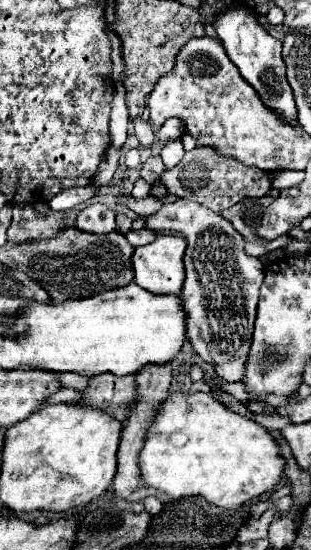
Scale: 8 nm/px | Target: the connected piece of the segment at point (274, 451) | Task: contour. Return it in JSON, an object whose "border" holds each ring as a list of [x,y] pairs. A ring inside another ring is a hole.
{"border":[[[171,391],[167,399],[153,411],[155,417],[145,431],[143,449],[139,453],[139,469],[147,487],[163,491],[169,499],[201,495],[221,509],[239,509],[245,501],[269,491],[283,475],[283,459],[269,431],[237,413],[231,413],[211,393]]]}

